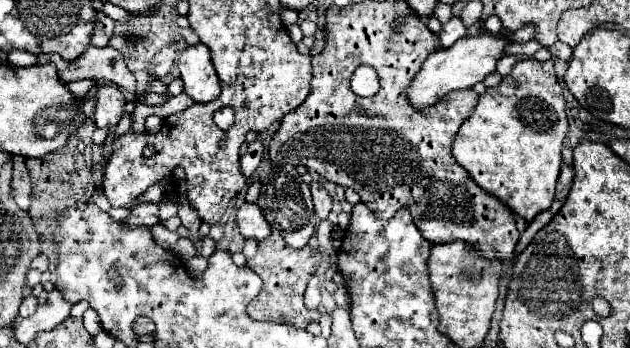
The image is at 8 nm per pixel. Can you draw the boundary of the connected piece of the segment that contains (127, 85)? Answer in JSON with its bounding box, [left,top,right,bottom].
[37,46,137,94]

